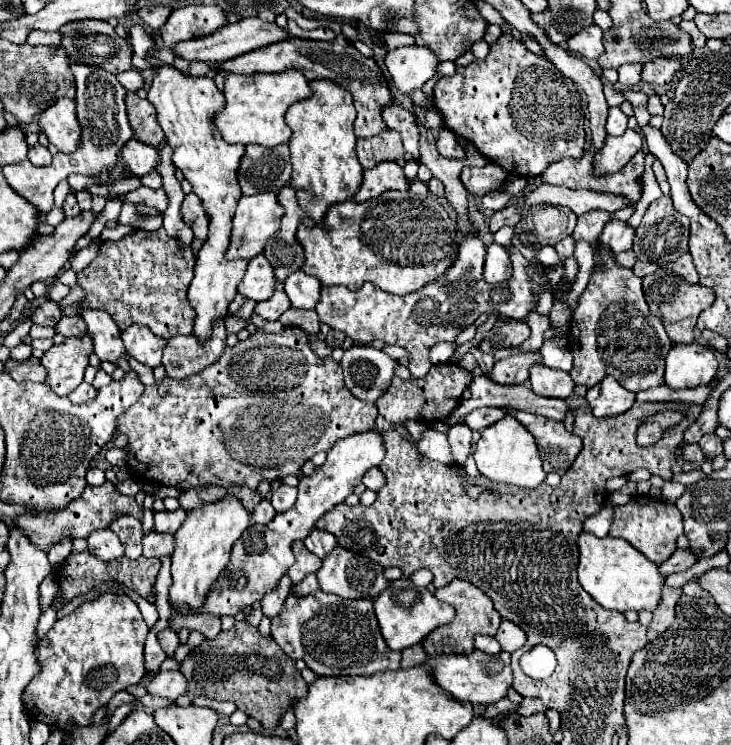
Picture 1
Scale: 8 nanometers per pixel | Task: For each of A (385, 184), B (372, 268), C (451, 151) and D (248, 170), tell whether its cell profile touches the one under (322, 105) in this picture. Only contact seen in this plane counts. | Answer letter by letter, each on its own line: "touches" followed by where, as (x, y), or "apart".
A: touches (359, 185)
B: touches (326, 212)
C: apart
D: touches (290, 162)

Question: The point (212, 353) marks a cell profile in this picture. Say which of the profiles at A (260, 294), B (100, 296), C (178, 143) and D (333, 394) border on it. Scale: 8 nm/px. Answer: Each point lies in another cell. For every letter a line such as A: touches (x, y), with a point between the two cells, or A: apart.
A: apart
B: touches (179, 335)
C: touches (209, 335)
D: touches (199, 371)

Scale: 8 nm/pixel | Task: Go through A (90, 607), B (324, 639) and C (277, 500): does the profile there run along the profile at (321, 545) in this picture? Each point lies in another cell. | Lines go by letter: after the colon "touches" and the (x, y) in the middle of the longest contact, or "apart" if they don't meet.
A: apart
B: apart
C: apart

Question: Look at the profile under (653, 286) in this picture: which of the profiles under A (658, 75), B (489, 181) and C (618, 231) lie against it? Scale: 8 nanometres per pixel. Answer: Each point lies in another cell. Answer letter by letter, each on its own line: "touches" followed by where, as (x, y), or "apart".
A: apart
B: apart
C: apart

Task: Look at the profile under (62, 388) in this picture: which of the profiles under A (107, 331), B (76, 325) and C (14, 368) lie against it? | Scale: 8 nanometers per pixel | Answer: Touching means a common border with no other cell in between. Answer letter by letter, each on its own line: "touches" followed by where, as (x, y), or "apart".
A: touches (92, 339)
B: touches (76, 336)
C: touches (45, 371)

